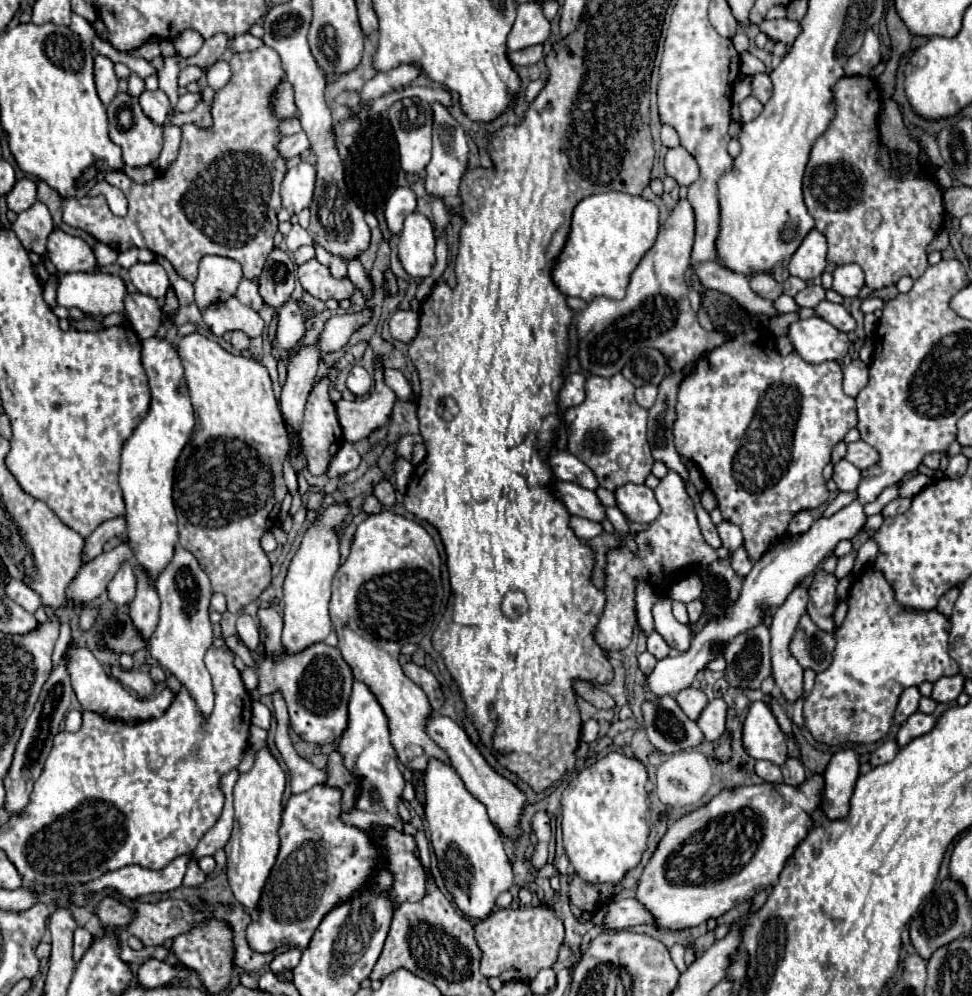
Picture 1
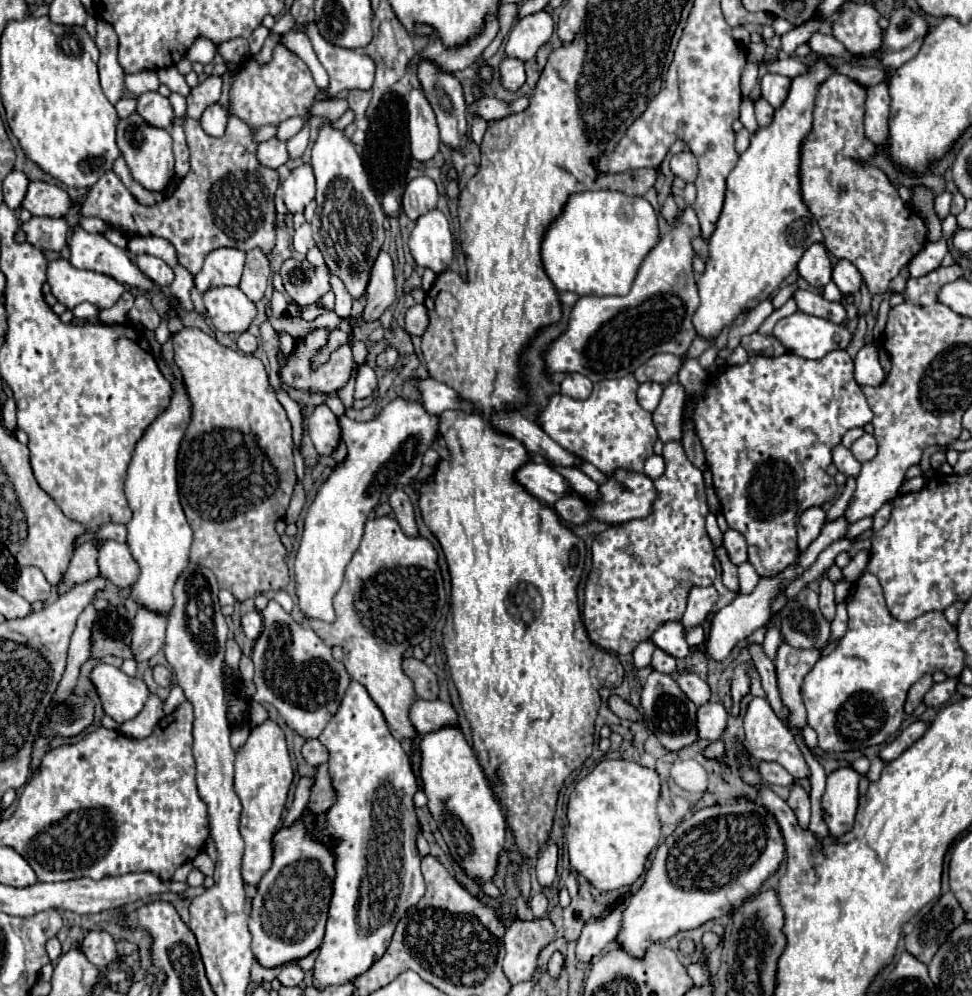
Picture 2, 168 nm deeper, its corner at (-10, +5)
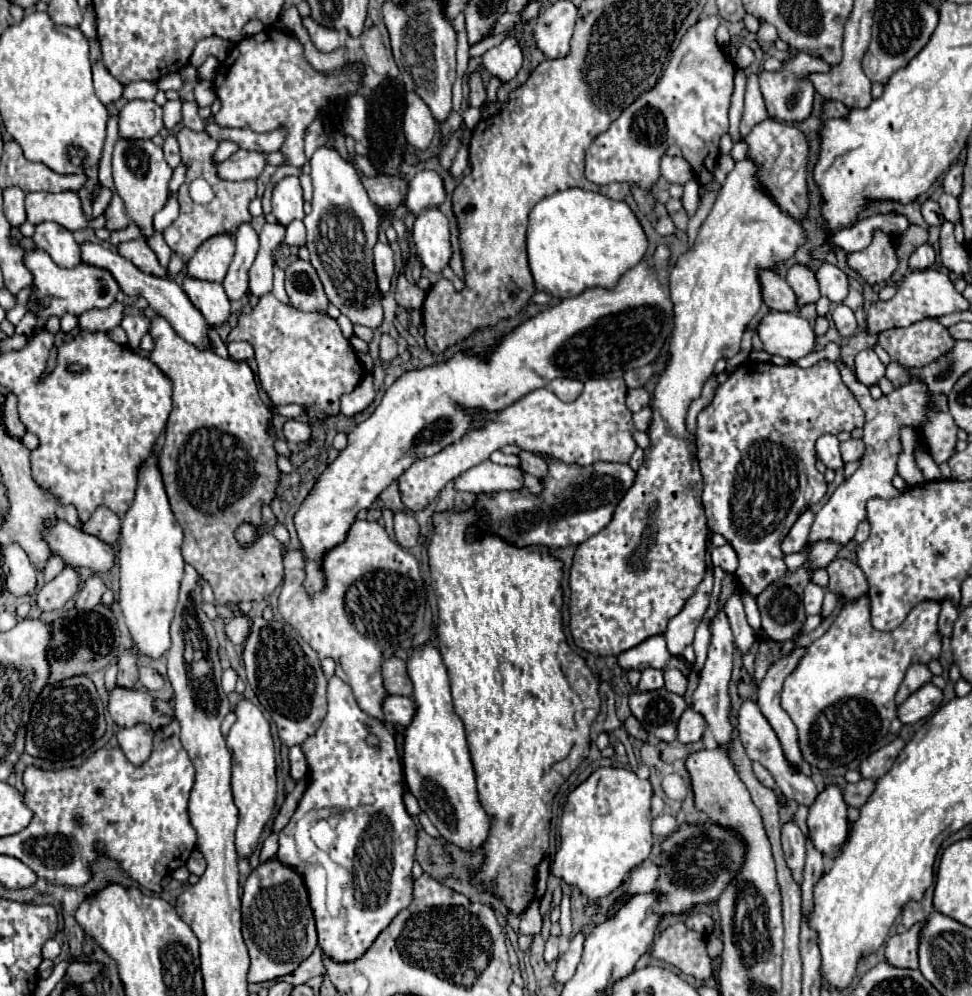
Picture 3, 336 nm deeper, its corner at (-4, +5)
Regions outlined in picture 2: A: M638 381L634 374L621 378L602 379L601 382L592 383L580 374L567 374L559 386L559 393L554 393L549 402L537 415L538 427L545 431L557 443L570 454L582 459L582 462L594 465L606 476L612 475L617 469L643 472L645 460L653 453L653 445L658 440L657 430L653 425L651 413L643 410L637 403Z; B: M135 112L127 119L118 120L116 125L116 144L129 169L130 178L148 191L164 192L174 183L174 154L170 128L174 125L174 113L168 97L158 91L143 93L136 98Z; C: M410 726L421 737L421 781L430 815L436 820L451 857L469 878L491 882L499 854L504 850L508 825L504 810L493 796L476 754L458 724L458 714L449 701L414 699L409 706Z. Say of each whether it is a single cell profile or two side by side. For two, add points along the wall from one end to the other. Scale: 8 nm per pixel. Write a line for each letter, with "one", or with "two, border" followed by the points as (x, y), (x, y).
A: two, border (594, 383), (587, 398), (577, 399), (559, 392)
B: two, border (136, 111), (151, 126), (164, 128), (168, 132)
C: two, border (457, 724), (447, 723), (436, 730), (426, 731), (421, 736)

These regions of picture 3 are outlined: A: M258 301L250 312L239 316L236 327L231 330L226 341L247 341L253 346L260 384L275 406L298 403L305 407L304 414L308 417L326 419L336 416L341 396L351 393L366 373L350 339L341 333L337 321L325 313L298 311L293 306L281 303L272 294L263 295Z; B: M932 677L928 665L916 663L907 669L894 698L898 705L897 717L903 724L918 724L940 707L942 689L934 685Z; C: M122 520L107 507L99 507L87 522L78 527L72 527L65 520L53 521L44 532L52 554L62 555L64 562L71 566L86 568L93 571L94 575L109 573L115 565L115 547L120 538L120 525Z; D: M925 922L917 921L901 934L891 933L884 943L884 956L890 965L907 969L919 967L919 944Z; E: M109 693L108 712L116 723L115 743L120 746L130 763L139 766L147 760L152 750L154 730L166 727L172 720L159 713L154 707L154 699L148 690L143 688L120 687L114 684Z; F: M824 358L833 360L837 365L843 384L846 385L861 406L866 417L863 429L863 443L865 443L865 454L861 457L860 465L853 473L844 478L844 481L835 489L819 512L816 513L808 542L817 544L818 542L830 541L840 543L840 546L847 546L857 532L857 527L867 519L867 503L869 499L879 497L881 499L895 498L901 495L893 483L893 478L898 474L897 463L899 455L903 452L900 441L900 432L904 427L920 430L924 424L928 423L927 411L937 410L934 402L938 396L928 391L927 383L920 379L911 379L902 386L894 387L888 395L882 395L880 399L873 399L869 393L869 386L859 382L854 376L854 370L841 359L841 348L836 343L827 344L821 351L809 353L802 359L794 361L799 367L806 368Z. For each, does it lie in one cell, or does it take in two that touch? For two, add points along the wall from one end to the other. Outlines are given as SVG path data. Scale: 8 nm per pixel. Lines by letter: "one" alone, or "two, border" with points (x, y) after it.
A: one
B: two, border (931, 682), (923, 684), (898, 705)
C: two, border (80, 526), (88, 534), (97, 536), (105, 542), (115, 545)
D: one
E: two, border (117, 728), (131, 726), (136, 722), (146, 722), (154, 729)
F: one

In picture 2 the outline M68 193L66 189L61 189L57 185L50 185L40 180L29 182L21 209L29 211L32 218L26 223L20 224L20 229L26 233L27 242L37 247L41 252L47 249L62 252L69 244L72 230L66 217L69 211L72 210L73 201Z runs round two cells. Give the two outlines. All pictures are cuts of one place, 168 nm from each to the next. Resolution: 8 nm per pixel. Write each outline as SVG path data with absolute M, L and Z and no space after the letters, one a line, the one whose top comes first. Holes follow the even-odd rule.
M30 181L21 209L29 211L32 217L66 218L73 204L68 193L57 185Z
M32 217L26 223L20 224L20 229L26 233L27 242L41 252L47 249L62 252L72 237L66 218Z

